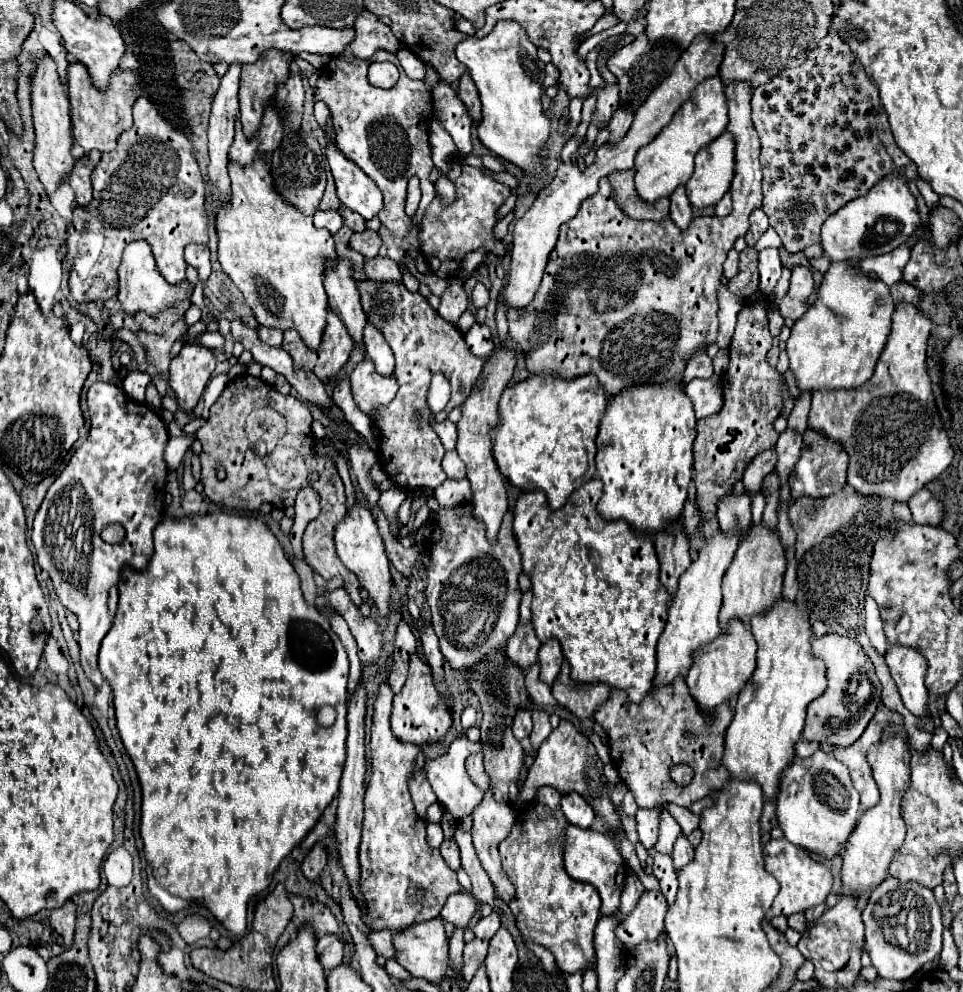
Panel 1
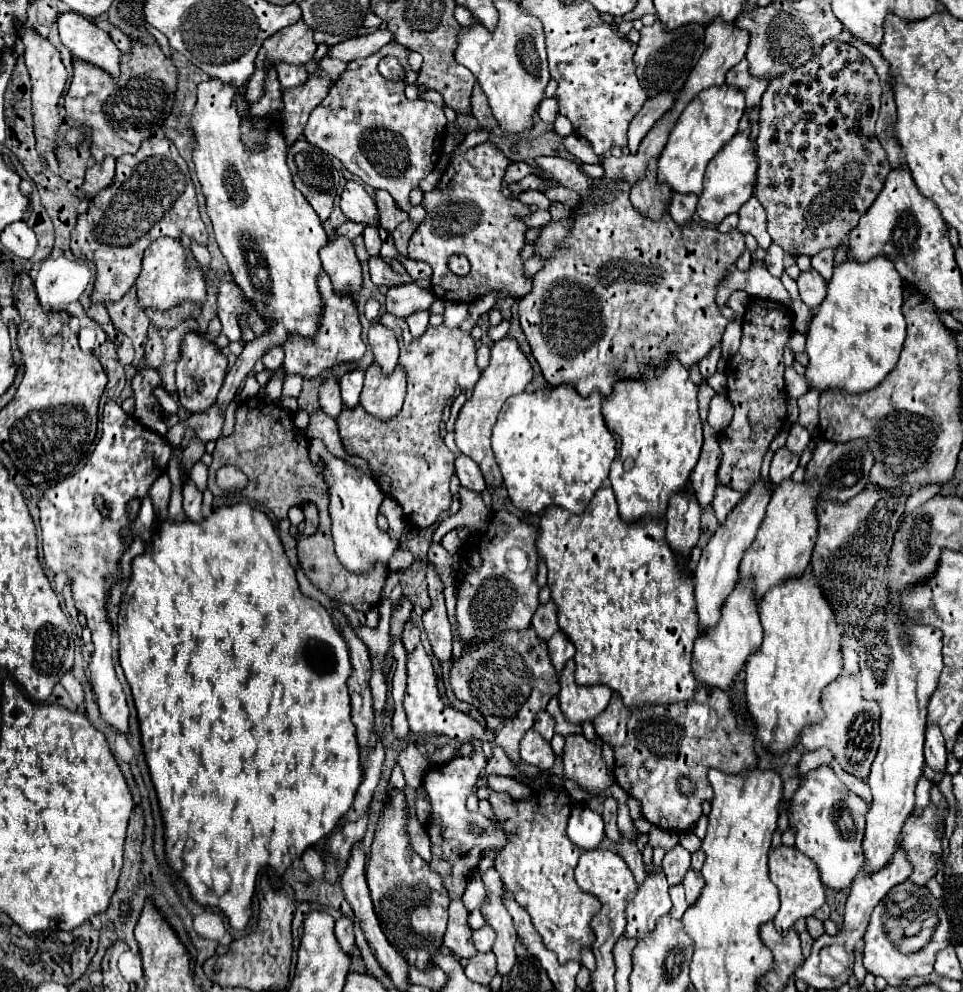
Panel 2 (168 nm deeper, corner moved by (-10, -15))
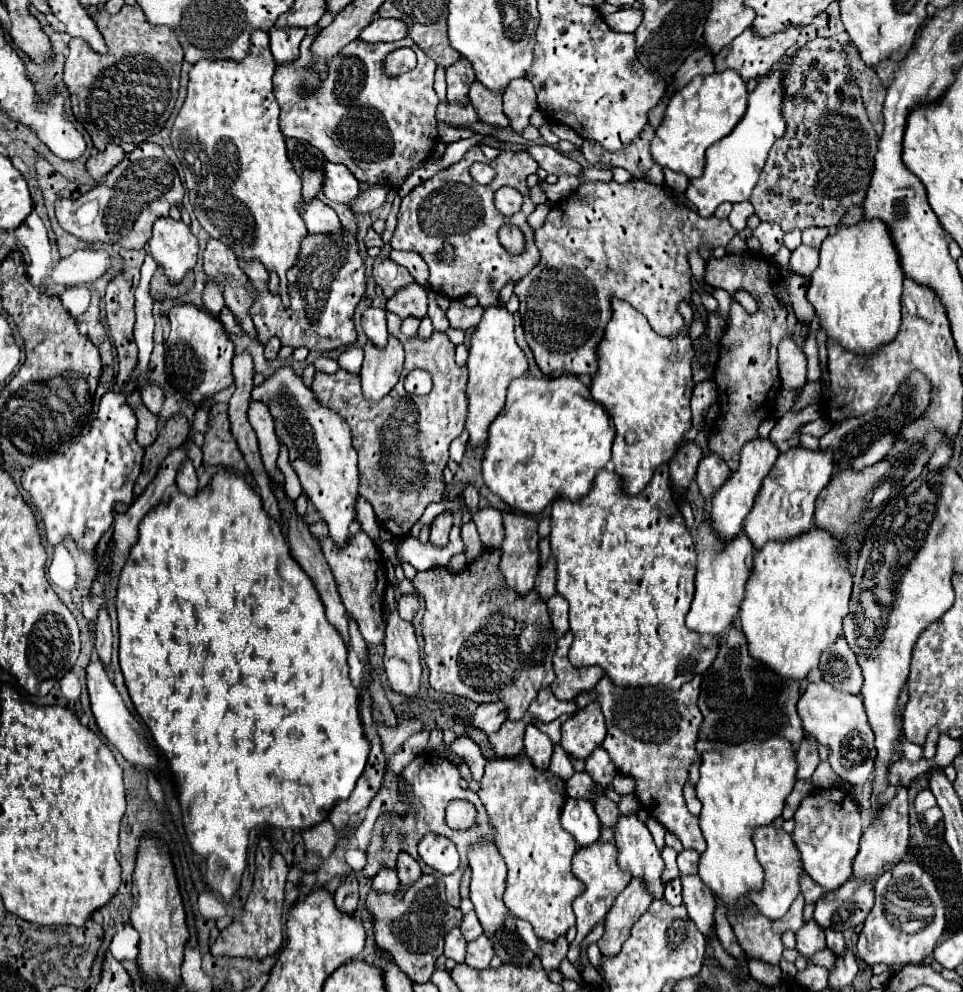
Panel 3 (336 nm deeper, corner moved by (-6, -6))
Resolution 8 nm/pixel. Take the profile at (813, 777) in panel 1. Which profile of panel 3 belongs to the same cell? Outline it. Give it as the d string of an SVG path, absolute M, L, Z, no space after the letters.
M826 788L814 790L806 798L802 798L800 808L794 814L794 842L800 850L802 866L806 874L820 884L826 892L840 888L852 876L852 862L858 854L860 836L862 836L862 818L860 808L852 800L852 796L842 788Z

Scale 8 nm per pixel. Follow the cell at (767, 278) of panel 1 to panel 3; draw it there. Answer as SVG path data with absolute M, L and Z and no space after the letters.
M762 222L754 230L754 236L760 240L760 246L762 246L764 256L774 256L782 248L782 236L784 236L784 232L780 230L778 224Z

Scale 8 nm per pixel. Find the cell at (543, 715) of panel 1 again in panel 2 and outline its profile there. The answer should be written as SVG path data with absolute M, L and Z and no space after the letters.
M546 709L538 713L538 721L534 721L534 729L536 729L546 741L552 739L552 735L554 735L554 719L552 719L552 715L550 715Z

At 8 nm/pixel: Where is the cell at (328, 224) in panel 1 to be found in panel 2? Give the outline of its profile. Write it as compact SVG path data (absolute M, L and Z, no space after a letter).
M346 221L340 229L334 229L330 235L344 235L344 237L348 237L348 239L354 239L354 237L358 237L358 235L362 235L362 231L364 231L364 223L356 223L356 221Z

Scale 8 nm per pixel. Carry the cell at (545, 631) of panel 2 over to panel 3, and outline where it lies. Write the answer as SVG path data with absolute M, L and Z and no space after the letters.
M550 558L538 572L536 578L536 592L542 600L548 600L556 594L556 582L554 582L554 558Z

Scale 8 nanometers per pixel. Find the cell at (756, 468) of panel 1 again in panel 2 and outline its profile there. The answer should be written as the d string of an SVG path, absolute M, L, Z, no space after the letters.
M780 447L772 459L772 465L770 465L770 479L774 485L782 483L784 479L788 479L796 467L798 467L798 461L800 461L800 455L788 451L786 447Z

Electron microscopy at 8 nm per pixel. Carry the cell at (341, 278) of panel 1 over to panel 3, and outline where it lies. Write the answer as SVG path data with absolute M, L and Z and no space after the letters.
M322 200L306 202L302 206L302 216L310 234L334 234L342 232L342 224L338 214L326 206Z

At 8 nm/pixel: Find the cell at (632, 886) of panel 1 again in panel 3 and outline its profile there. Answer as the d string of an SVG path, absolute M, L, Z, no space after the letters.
M598 796L598 800L596 800L594 806L596 806L596 814L598 814L602 826L614 830L616 824L618 824L618 818L620 818L618 804L612 802L612 800L608 800L606 796Z

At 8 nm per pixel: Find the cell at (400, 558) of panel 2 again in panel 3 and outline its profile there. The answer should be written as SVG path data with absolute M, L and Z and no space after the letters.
M455 525L450 530L448 544L442 550L436 550L436 546L430 544L420 544L418 538L414 536L394 538L394 544L396 544L396 556L402 562L412 564L416 570L446 566L454 554L464 550L464 544L460 540L460 527Z

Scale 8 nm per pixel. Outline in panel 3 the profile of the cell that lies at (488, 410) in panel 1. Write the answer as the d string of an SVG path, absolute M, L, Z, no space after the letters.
M492 306L484 310L482 320L476 326L476 332L472 334L470 356L466 366L468 366L466 432L470 434L468 444L472 448L478 448L488 444L488 426L504 406L508 384L528 370L528 360L514 340L514 316L506 308Z

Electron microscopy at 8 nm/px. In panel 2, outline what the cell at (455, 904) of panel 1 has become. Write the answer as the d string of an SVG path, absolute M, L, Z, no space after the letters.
M456 899L450 903L450 921L448 929L444 933L444 947L448 947L456 957L470 959L476 955L476 949L472 947L472 929L468 927L468 911L464 907L462 899Z

